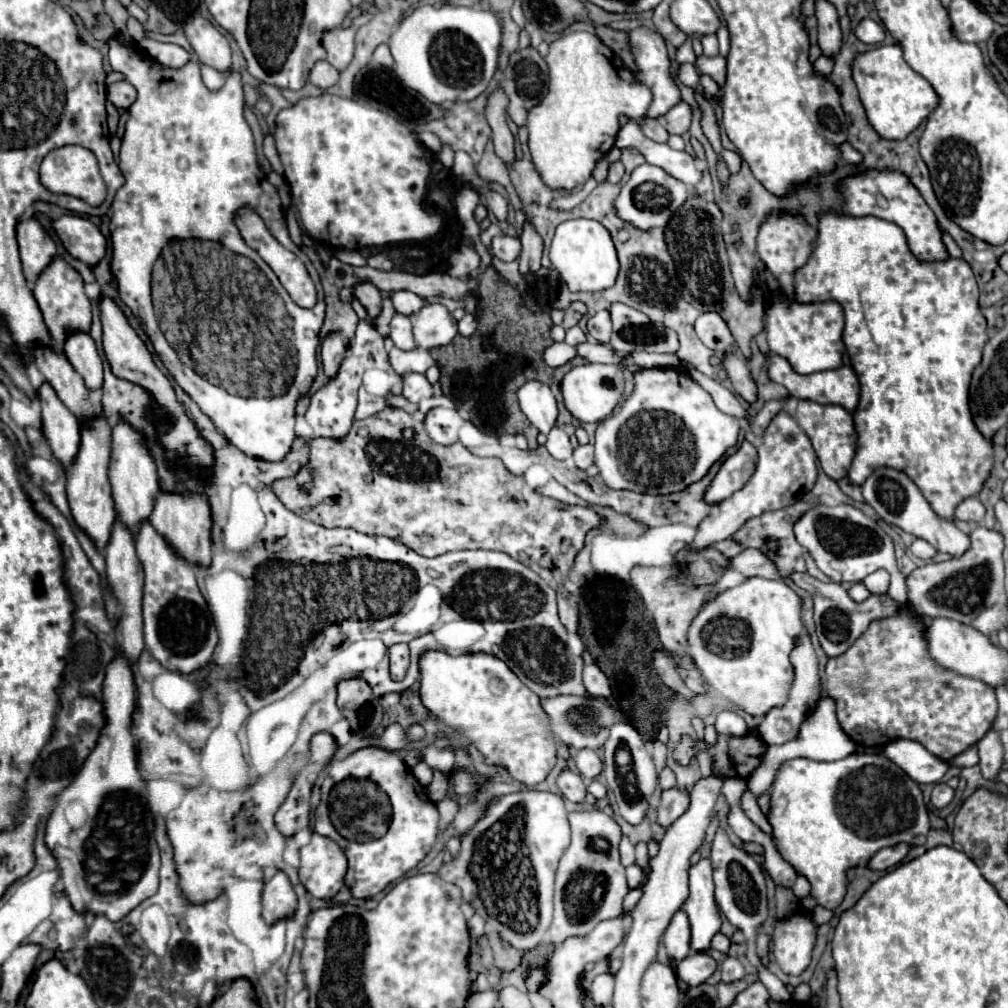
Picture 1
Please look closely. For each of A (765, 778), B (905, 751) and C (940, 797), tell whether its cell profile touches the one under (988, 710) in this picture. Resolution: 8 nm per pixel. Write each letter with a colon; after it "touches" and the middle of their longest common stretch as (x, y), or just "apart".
A: touches (838, 720)
B: touches (917, 742)
C: apart

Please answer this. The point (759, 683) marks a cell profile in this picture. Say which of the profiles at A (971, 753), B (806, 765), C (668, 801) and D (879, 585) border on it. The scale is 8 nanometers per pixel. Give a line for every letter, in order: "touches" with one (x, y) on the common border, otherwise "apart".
A: apart
B: apart
C: apart
D: apart

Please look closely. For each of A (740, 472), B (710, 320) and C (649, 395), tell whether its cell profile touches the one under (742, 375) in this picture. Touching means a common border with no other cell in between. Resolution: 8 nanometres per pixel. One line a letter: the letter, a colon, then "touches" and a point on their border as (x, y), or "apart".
A: apart
B: touches (728, 350)
C: apart

